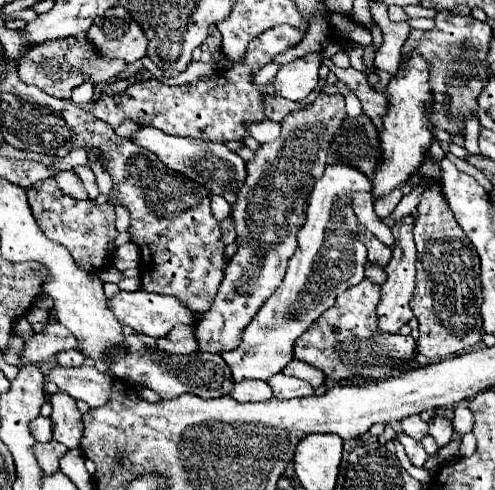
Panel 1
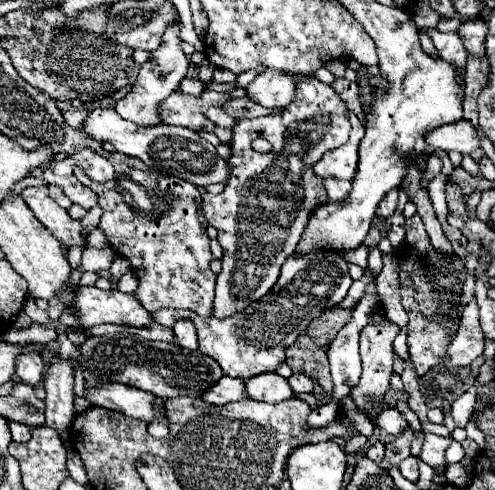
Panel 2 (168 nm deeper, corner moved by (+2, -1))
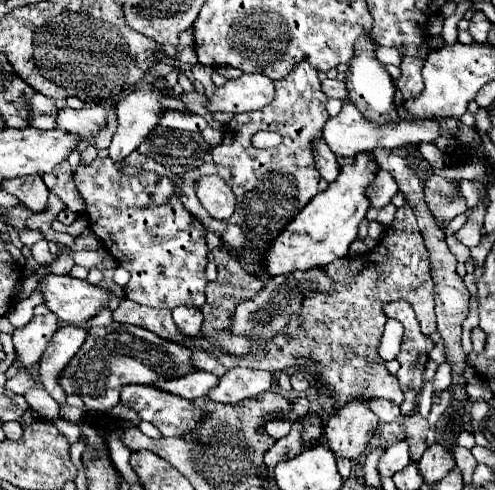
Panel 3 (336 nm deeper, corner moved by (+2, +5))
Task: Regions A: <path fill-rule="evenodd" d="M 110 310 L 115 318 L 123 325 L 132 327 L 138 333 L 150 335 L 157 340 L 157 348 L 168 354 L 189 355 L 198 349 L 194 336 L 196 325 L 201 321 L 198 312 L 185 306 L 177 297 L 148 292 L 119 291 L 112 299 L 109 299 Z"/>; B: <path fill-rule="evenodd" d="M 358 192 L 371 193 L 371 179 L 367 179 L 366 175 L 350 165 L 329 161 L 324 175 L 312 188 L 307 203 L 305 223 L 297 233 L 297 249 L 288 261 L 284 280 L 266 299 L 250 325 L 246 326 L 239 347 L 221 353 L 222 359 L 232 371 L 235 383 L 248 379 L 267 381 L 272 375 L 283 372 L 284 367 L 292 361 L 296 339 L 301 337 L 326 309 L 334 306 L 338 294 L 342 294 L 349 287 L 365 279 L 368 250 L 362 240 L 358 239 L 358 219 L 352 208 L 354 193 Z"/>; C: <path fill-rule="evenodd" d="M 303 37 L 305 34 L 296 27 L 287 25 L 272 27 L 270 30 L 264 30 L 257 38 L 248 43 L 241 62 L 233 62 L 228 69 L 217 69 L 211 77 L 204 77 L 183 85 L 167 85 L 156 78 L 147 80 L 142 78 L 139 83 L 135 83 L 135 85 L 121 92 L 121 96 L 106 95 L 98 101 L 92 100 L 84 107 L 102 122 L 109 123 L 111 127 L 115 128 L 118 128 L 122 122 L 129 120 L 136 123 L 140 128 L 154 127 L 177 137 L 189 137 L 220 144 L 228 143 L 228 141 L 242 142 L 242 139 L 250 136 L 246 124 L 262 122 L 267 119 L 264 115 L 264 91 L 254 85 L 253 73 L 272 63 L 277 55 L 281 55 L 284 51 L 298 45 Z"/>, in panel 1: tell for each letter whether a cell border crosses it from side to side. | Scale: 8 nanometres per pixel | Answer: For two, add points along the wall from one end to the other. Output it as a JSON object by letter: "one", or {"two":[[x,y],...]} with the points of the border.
{"A":{"two":[[194,328],[186,325],[175,325],[167,334],[157,340]]},"B":"one","C":"one"}

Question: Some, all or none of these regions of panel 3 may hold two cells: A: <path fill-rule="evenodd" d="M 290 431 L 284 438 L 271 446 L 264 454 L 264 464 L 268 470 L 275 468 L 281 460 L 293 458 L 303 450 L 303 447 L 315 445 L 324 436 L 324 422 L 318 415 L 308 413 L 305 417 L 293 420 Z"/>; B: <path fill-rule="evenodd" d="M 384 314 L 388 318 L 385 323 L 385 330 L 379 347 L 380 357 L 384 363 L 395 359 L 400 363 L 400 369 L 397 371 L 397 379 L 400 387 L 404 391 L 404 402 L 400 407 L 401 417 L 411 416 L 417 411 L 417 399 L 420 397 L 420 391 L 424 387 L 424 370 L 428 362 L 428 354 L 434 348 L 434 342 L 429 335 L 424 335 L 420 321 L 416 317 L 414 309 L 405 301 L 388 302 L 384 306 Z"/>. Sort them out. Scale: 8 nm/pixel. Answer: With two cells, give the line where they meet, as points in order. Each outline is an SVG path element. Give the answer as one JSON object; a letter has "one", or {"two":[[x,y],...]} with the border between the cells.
{"A":{"two":[[302,419],[303,431],[300,443],[303,446]]},"B":{"two":[[388,319],[394,317],[403,325],[403,337],[396,356],[397,358]]}}

